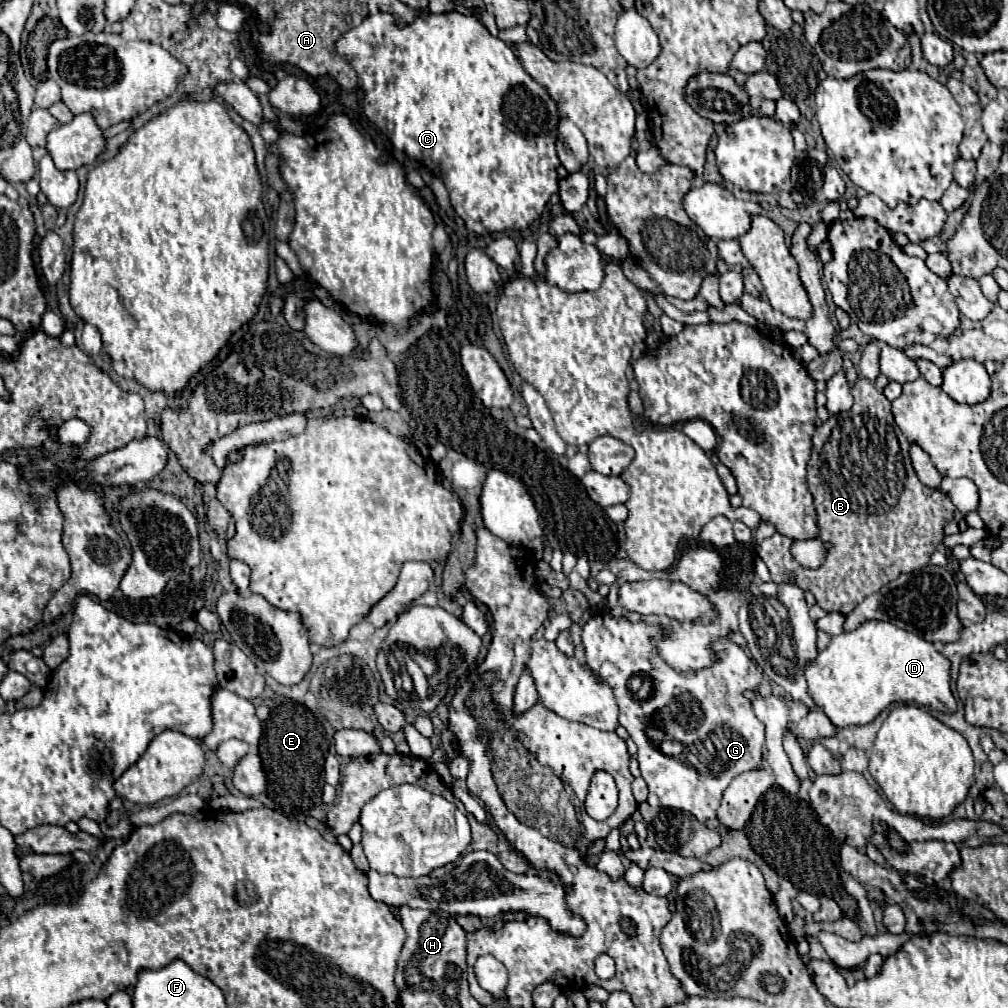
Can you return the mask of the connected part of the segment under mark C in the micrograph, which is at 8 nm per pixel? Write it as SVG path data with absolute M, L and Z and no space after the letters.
M457 11L451 13L441 13L441 15L427 15L427 17L417 17L411 25L407 27L397 27L395 19L387 13L377 13L373 17L367 17L359 27L347 31L339 41L337 41L337 51L355 67L355 71L361 77L361 85L365 91L365 99L363 99L363 111L367 115L367 119L371 119L371 123L375 123L391 141L392 146L403 153L407 153L409 157L417 159L419 163L425 163L429 167L429 171L439 177L451 197L451 205L455 209L455 213L465 221L469 231L475 231L481 237L493 235L493 233L501 233L501 231L525 231L533 221L537 221L547 205L547 201L551 199L551 195L559 189L559 175L557 175L557 167L559 157L555 151L555 135L557 135L557 125L559 125L559 109L557 103L551 99L551 95L547 93L547 89L539 83L535 83L523 69L523 65L519 63L519 59L515 57L515 53L511 51L511 47L507 43L503 43L501 39L493 37L481 23L477 17L473 15L461 15Z

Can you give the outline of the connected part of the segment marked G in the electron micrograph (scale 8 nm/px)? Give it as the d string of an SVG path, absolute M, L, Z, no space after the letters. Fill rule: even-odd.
M599 613L599 615L591 617L591 619L585 623L585 627L583 627L585 657L587 657L587 665L589 665L593 671L597 671L597 673L603 677L603 681L607 681L607 683L611 685L611 689L613 689L613 693L615 693L615 699L617 699L617 703L619 703L619 723L629 731L629 737L635 741L635 745L637 745L637 749L639 749L637 761L639 761L641 777L643 777L645 783L649 785L647 803L653 805L653 807L669 807L669 809L687 811L687 813L695 815L699 821L707 821L707 819L715 817L717 807L719 807L721 797L723 797L723 791L729 787L729 783L731 783L737 775L741 775L743 771L751 771L751 769L755 769L755 767L761 763L761 751L763 751L763 743L765 743L765 727L763 727L763 723L755 717L755 713L751 711L751 703L749 703L749 699L745 697L745 693L753 691L753 689L759 685L759 681L763 679L763 675L761 675L761 669L757 667L757 663L755 663L751 657L747 657L745 651L743 651L739 645L731 643L729 639L717 639L717 641L713 641L713 651L717 653L717 661L715 661L709 669L703 669L703 671L697 671L697 673L691 673L691 675L683 675L683 673L679 673L679 671L675 671L673 667L667 667L667 663L663 663L663 659L661 659L661 655L659 655L659 649L657 649L659 639L663 639L663 635L667 635L667 627L663 627L661 623L655 623L655 625L645 623L645 621L635 621L635 623L633 623L633 621L627 621L627 619L623 619L623 617L613 617L613 615L609 615L609 613ZM665 741L681 743L681 753L677 753L677 755L667 755L667 753L663 753L661 745L663 745Z

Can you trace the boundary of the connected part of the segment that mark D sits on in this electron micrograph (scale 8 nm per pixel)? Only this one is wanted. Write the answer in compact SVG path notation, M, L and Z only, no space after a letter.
M867 621L853 631L831 637L825 649L803 667L807 689L815 705L835 727L871 723L895 701L917 703L943 713L953 713L957 703L949 687L949 661L915 633L885 621Z

